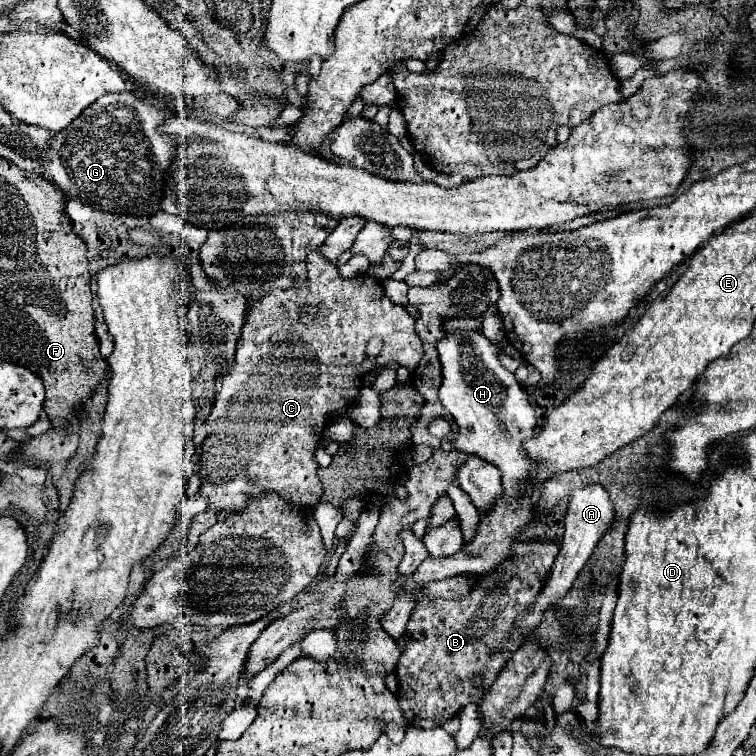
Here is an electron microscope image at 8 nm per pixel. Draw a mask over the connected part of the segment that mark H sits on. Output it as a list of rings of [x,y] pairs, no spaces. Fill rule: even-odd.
[[[456,331],[450,333],[438,345],[440,361],[442,361],[442,385],[440,385],[440,401],[450,411],[454,421],[460,427],[460,435],[456,439],[458,451],[468,455],[478,455],[488,463],[496,465],[502,473],[504,497],[494,505],[494,509],[480,521],[478,535],[472,543],[460,551],[458,557],[452,559],[434,559],[428,557],[416,569],[408,581],[424,583],[434,579],[446,579],[458,573],[474,573],[488,575],[506,559],[512,559],[512,547],[516,537],[536,519],[536,499],[534,495],[534,479],[536,461],[528,457],[524,451],[524,441],[536,435],[536,413],[530,405],[528,393],[516,381],[514,373],[506,371],[498,359],[494,345],[476,331]]]

